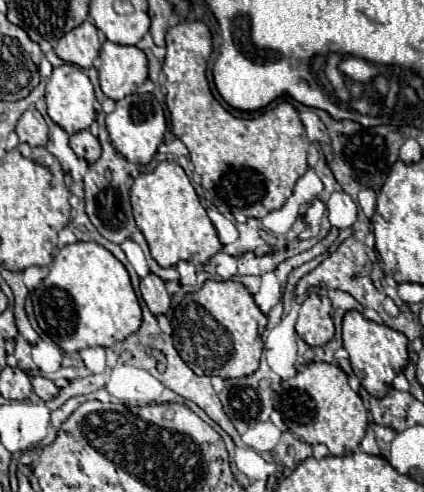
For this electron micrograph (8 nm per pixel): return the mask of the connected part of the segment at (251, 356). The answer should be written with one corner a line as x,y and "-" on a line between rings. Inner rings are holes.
207,280
201,290
189,292
173,310
171,326
179,356
199,376
241,378
259,368
263,348
261,334
267,326
267,316
241,282

